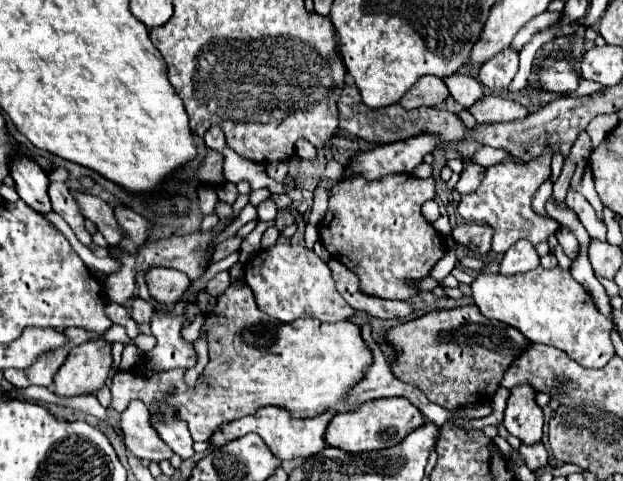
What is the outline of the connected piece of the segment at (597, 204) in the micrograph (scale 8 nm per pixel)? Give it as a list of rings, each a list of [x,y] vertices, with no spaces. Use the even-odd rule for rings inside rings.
[[[586,163],[586,165],[580,177],[572,177],[570,186],[587,199],[589,204],[595,208],[599,218],[603,218],[603,206],[601,206],[601,200],[599,200],[599,196],[595,191],[593,174],[589,164]]]

